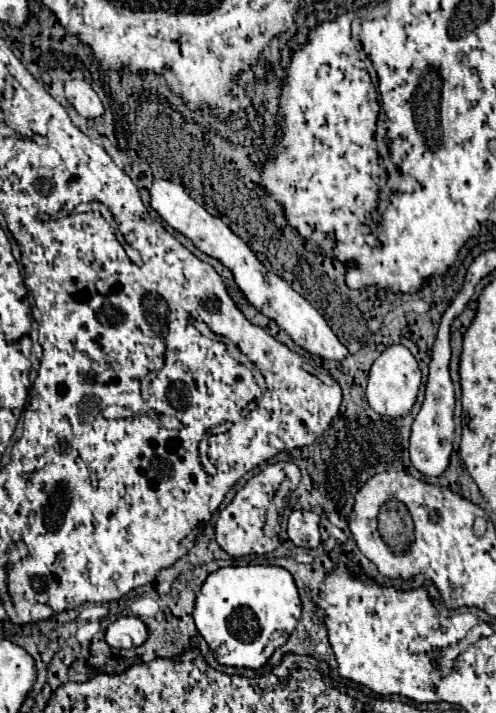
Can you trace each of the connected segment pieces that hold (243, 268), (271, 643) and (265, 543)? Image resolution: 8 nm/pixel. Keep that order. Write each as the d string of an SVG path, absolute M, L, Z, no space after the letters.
M153 180L149 194L151 194L151 202L149 202L151 208L173 230L187 236L195 244L195 248L199 248L201 252L205 252L211 258L217 258L223 266L227 266L233 272L235 284L245 294L249 304L253 304L263 316L275 320L277 326L281 330L285 330L297 346L301 346L309 354L319 356L323 360L347 358L347 354L349 354L347 348L337 340L333 330L327 326L325 318L301 294L293 292L293 288L289 288L289 284L285 284L285 280L281 280L279 276L273 276L273 272L269 272L257 260L257 256L253 256L251 248L239 236L235 236L227 224L223 224L219 218L211 216L201 204L197 204L193 198L189 198L189 194L181 186L173 184L169 180Z
M227 566L221 568L205 580L193 612L195 624L199 634L207 640L209 648L215 652L215 658L219 664L235 666L235 668L263 668L271 654L281 648L289 632L295 630L299 618L301 618L301 600L295 586L293 576L279 566Z
M277 462L247 480L245 486L235 494L231 504L219 514L215 526L217 544L233 558L273 552L279 546L279 510L285 508L285 502L297 488L299 478L301 472L293 462Z

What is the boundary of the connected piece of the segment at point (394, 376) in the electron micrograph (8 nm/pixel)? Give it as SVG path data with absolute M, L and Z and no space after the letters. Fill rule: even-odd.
M393 344L373 362L365 394L367 394L369 406L377 414L389 416L389 418L403 418L411 412L411 408L417 400L417 394L419 394L419 386L421 386L421 368L419 368L417 360L405 346Z

